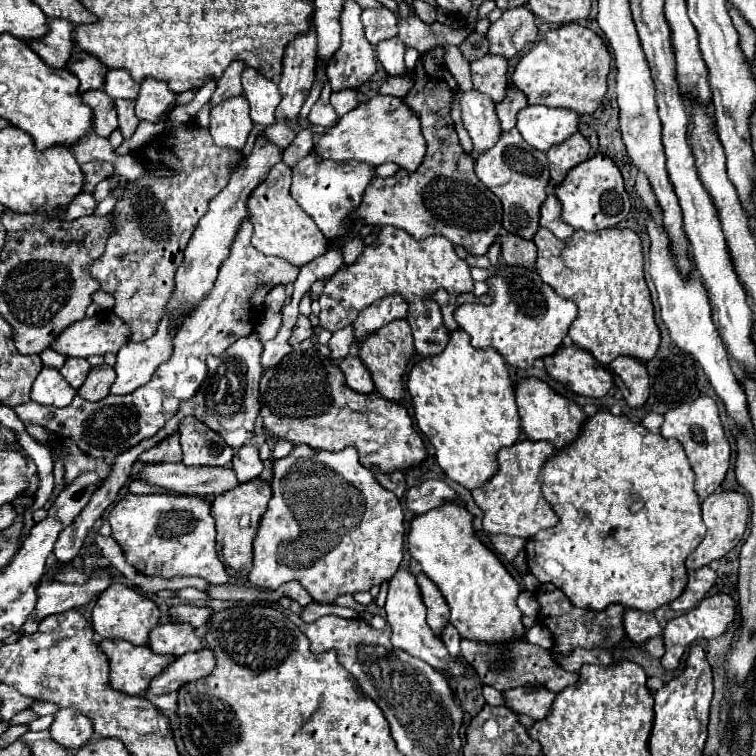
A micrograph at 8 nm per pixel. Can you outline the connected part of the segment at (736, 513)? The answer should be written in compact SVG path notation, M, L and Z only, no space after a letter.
M720 491L720 493L712 493L710 497L706 497L702 501L702 519L706 525L706 535L700 541L700 545L692 551L692 555L686 559L686 569L688 571L696 571L704 565L708 565L714 559L720 559L722 555L726 555L732 547L736 547L746 531L746 523L748 523L748 501L742 493L738 491Z

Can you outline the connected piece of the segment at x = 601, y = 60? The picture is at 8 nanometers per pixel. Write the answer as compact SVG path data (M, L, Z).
M566 23L550 29L516 65L510 83L518 87L530 105L564 107L580 115L594 113L606 93L606 75L610 71L610 53L604 41L588 27Z

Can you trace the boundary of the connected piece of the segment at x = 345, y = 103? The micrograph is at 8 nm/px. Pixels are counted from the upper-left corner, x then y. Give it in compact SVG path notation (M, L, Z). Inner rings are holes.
M342 89L342 91L336 91L330 95L330 103L332 107L336 109L336 113L342 117L344 113L356 109L358 103L362 103L366 97L354 89Z

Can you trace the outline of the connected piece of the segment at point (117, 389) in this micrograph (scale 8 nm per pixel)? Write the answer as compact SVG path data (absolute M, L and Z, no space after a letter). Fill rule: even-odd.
M164 319L158 331L142 343L126 343L116 355L116 381L110 387L112 395L128 395L130 391L146 385L154 369L172 355L170 323Z

